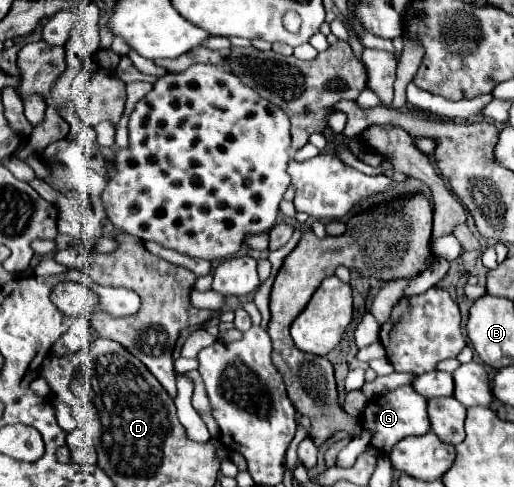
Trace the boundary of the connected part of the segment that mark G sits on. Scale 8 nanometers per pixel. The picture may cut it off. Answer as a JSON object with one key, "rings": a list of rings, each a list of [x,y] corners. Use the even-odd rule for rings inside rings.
{"rings":[[[411,385],[393,389],[385,395],[379,395],[379,397],[371,397],[363,409],[361,425],[365,425],[365,429],[369,429],[369,433],[373,433],[369,445],[373,449],[377,449],[379,455],[389,455],[397,441],[401,441],[409,435],[423,435],[429,431],[427,399],[421,397],[419,393],[415,393]]]}

